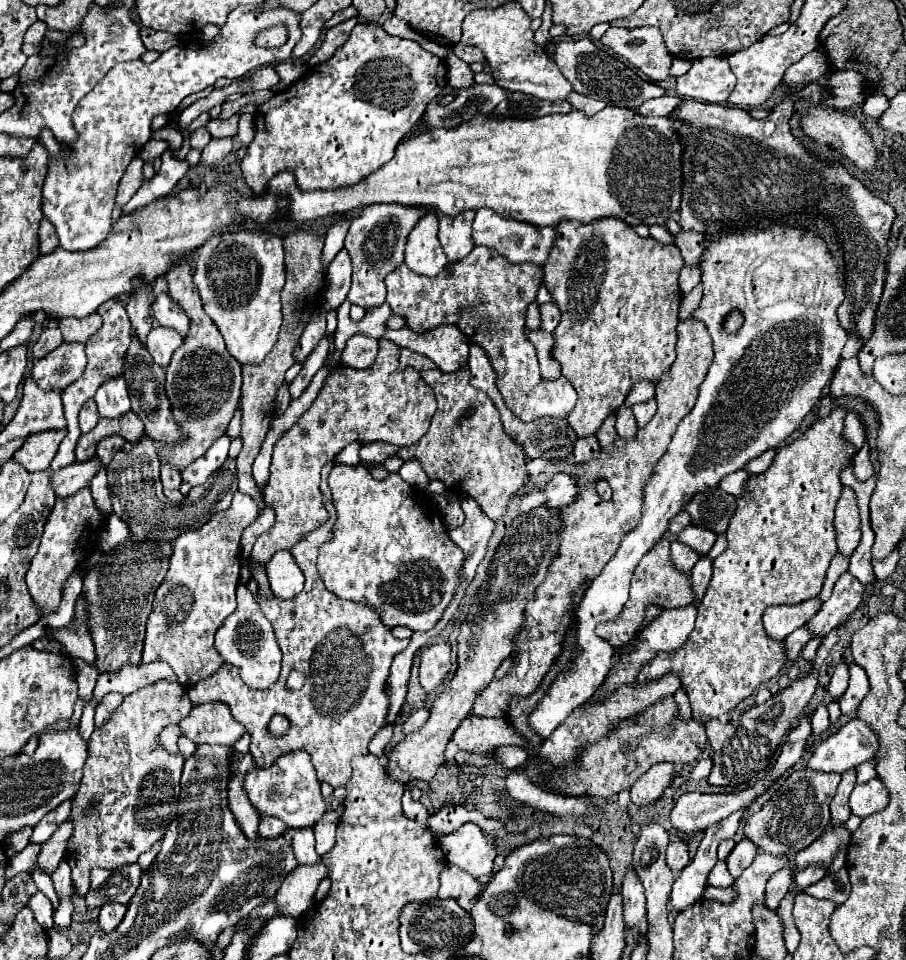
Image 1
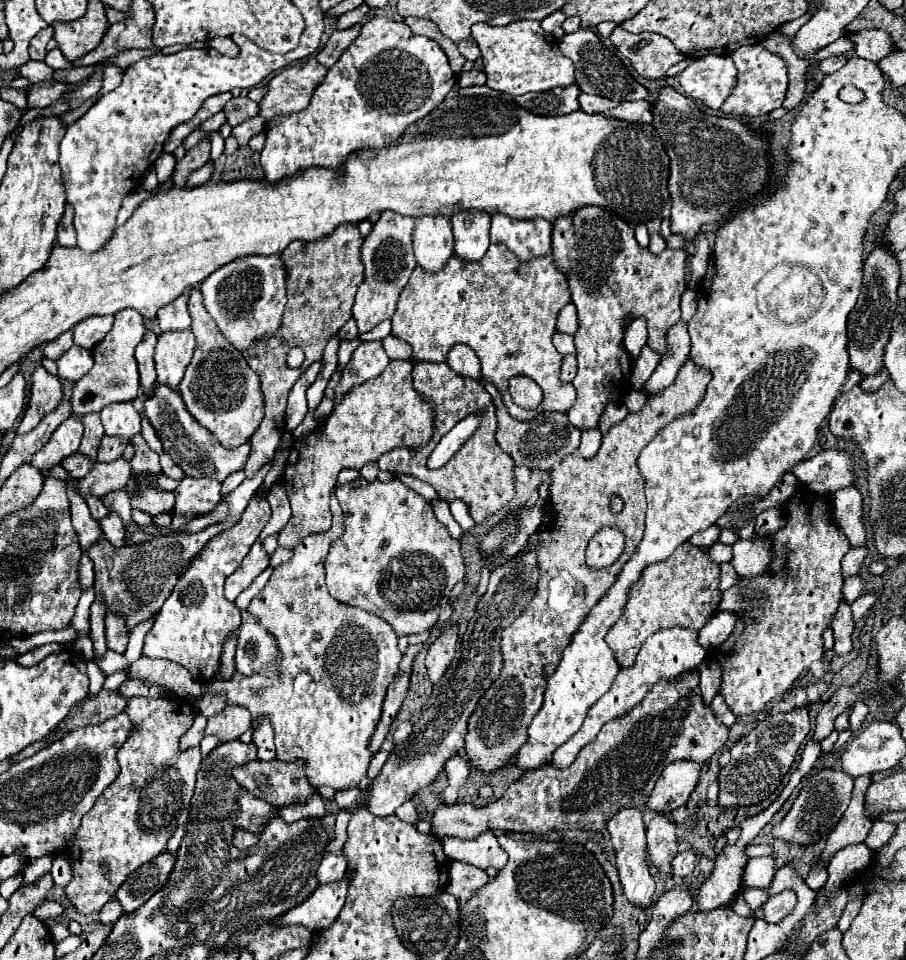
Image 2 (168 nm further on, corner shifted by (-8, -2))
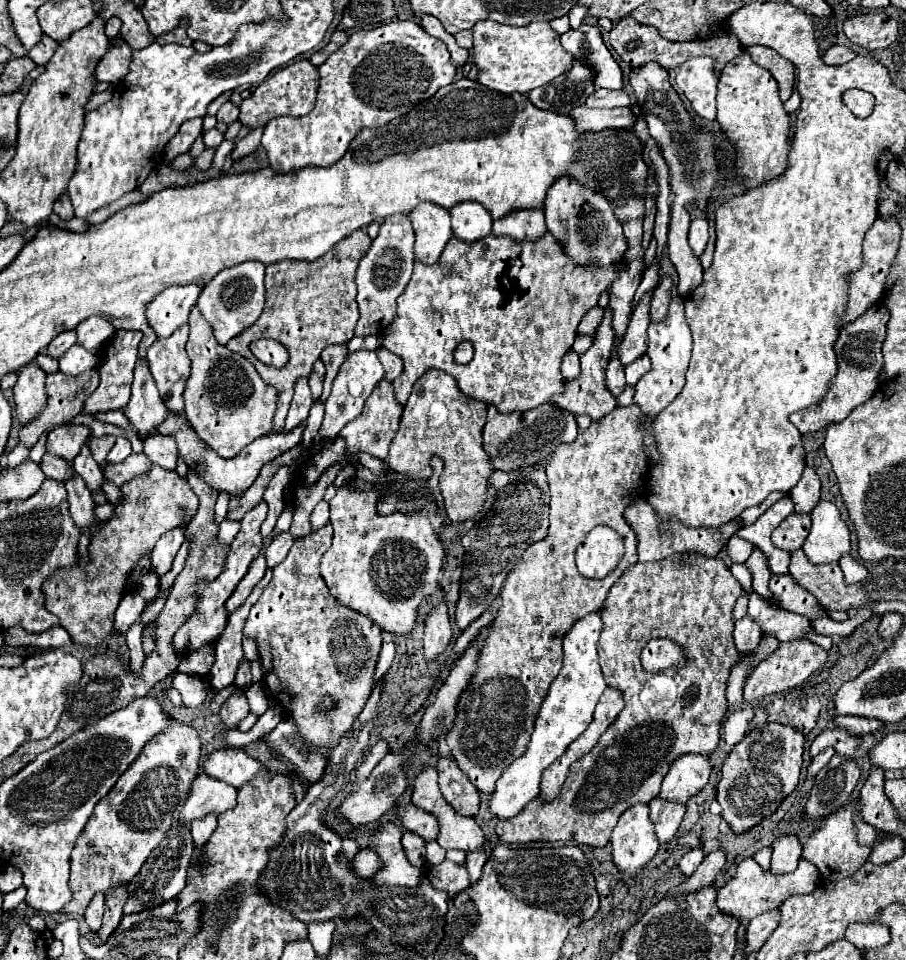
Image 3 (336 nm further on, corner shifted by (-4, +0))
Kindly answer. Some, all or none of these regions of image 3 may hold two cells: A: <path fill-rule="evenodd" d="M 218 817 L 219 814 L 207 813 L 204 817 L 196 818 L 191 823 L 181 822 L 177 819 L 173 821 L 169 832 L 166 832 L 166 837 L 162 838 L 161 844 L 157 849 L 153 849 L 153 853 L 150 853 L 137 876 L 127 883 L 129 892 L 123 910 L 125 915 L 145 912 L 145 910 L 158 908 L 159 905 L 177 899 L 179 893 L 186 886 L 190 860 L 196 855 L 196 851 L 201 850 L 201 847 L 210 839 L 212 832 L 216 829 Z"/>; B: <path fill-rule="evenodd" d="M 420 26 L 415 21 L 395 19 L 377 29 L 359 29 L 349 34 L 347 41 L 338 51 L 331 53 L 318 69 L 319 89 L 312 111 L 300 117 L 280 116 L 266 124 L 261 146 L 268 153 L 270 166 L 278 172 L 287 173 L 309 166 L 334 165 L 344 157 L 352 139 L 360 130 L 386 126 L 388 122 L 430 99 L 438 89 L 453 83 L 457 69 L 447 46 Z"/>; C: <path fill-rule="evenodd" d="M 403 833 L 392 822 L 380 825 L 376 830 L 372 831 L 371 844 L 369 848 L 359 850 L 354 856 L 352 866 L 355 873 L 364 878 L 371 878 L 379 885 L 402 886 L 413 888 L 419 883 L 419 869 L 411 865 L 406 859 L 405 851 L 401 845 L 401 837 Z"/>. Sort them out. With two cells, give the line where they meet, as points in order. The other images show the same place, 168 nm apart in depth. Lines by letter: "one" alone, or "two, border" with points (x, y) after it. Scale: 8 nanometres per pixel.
A: two, border (190, 823), (190, 834), (196, 850)
B: one
C: two, border (369, 848), (377, 853), (382, 862), (381, 868), (372, 878)

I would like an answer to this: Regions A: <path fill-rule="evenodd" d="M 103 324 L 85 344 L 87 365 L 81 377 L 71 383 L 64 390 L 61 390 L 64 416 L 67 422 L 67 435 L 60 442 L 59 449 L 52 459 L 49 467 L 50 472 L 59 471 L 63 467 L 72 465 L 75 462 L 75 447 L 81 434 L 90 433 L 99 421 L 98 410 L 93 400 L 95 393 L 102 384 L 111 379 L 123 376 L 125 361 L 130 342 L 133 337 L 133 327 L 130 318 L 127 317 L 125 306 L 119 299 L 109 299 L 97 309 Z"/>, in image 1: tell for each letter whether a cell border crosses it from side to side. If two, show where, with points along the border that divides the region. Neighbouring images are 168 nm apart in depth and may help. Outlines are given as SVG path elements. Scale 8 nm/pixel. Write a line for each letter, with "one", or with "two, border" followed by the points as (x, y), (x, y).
A: two, border (92, 399), (90, 398), (79, 409), (77, 415), (78, 428), (81, 433)

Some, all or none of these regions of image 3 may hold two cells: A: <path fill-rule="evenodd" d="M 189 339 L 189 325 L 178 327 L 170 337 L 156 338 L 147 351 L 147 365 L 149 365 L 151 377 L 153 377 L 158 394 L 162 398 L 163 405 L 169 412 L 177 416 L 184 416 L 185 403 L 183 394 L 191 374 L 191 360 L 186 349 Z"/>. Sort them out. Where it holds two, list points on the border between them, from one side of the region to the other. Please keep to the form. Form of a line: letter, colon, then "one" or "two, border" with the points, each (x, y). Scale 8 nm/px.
A: one

